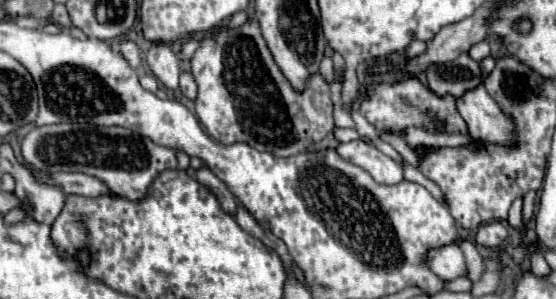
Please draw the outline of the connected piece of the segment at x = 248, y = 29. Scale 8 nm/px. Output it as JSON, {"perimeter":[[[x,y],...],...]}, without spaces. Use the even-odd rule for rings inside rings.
{"perimeter":[[[248,19],[242,27],[222,25],[208,37],[202,37],[200,47],[196,49],[190,65],[192,75],[198,83],[196,115],[200,123],[206,127],[208,135],[222,145],[248,143],[258,151],[268,151],[278,157],[290,157],[308,151],[312,143],[324,139],[328,131],[334,129],[334,103],[330,97],[330,83],[320,73],[312,73],[302,91],[294,89],[278,69],[256,19]]]}

